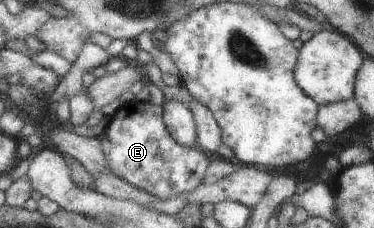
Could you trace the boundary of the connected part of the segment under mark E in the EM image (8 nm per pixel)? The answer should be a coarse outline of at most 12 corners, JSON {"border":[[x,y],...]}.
{"border":[[133,100],[97,140],[112,175],[160,201],[211,159],[176,144],[162,108]]}

